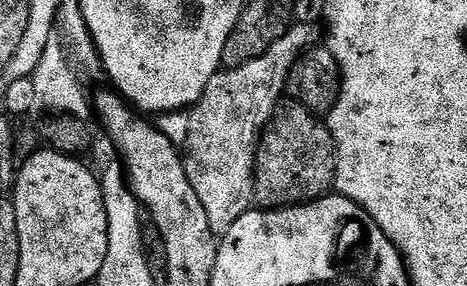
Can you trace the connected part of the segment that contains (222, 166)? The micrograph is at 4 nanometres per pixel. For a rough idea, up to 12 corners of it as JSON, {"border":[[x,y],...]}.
{"border":[[290,25],[188,111],[185,175],[214,235],[253,202],[253,158],[295,60]]}

